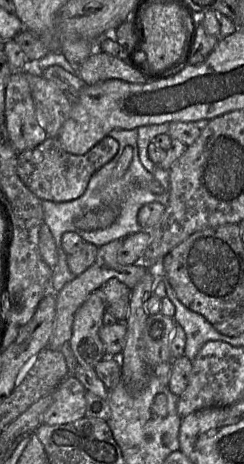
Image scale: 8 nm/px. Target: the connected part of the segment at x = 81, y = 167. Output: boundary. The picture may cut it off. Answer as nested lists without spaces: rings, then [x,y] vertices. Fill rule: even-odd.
[[[107,135],[86,154],[73,155],[63,148],[57,137],[48,137],[35,148],[19,153],[17,174],[24,185],[41,200],[73,201],[84,194],[92,175],[111,161],[118,150],[119,143]]]

